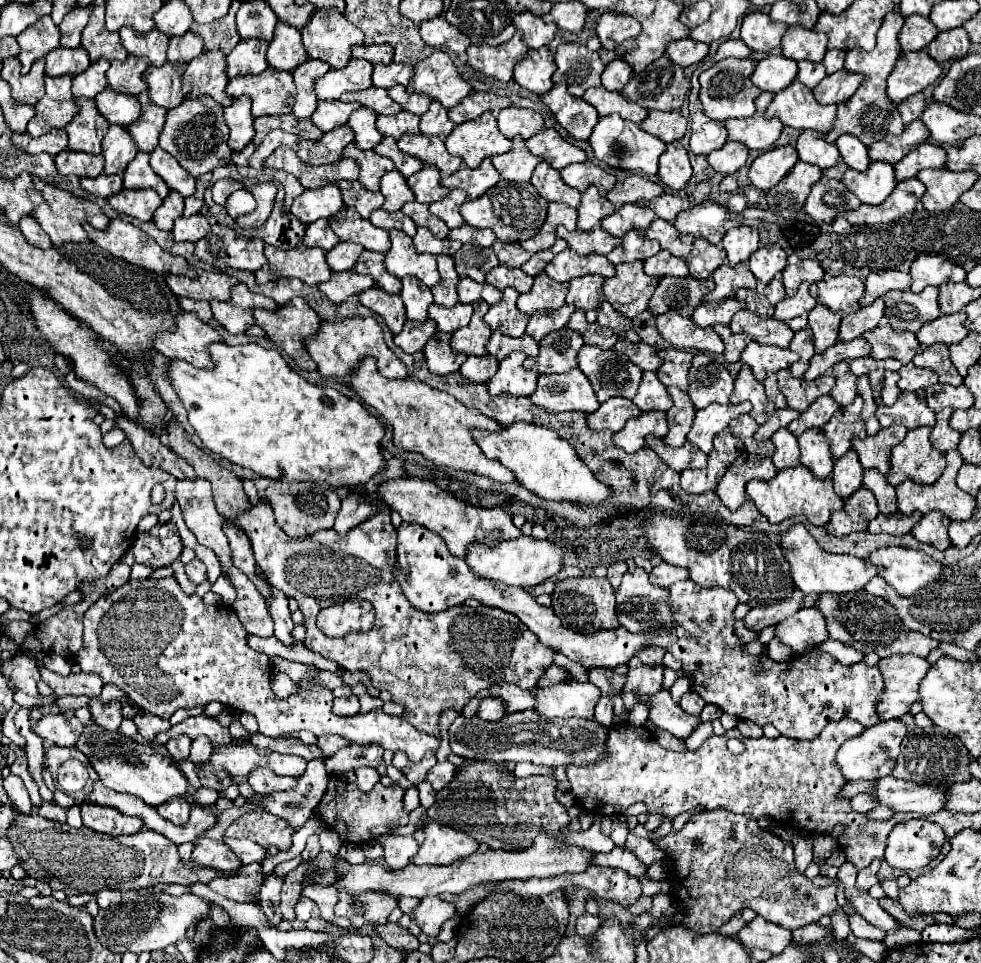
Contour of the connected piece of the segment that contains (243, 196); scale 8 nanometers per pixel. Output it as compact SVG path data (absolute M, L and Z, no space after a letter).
M243 189L232 193L225 204L226 211L233 218L248 214L252 212L255 207L256 200L250 192Z

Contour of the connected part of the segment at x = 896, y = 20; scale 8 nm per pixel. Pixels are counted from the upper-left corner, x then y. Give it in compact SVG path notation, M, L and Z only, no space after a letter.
M890 12L882 20L882 26L880 26L878 36L876 36L876 48L874 50L866 52L864 48L852 48L850 52L846 52L844 68L848 72L862 74L864 80L848 102L838 104L836 124L826 134L826 140L830 144L834 144L838 140L838 136L842 136L842 134L852 134L852 136L860 138L862 144L870 146L870 144L874 144L876 140L882 140L888 134L900 134L904 130L904 124L902 124L902 118L900 118L896 104L892 104L886 96L886 78L892 72L896 58L902 54L900 44L898 44L898 32L900 32L902 26L904 26L904 16L900 12Z

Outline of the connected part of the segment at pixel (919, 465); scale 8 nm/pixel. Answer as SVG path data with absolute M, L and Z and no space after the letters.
M914 428L896 448L892 448L892 476L886 478L892 486L908 478L920 484L932 484L940 478L946 468L946 458L932 448L928 438L930 428Z

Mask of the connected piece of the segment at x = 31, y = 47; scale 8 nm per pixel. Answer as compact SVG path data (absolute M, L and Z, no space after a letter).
M44 16L34 26L26 28L16 40L20 44L18 60L22 62L22 72L28 72L38 58L44 58L50 50L60 46L60 30L50 16Z

